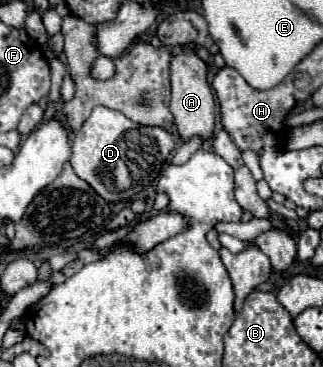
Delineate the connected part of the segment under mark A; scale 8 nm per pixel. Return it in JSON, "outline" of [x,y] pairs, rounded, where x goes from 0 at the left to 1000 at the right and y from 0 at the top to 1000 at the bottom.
{"outline":[[[585,120],[573,142],[554,153],[536,153],[529,163],[529,278],[523,300],[542,322],[542,343],[554,360],[554,376],[591,381],[598,371],[616,371],[622,381],[647,381],[659,371],[666,349],[666,267],[641,229],[641,180],[628,163],[604,153],[604,125]]]}

